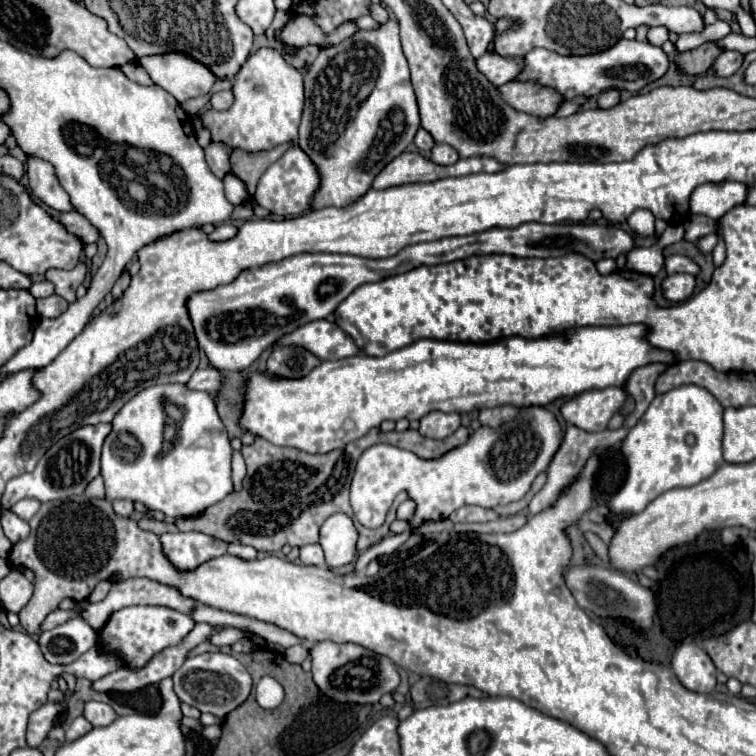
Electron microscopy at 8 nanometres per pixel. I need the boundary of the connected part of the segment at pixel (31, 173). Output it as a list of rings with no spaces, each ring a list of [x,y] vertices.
[[[29,158],[27,160],[27,176],[29,176],[29,186],[31,192],[49,208],[57,212],[71,212],[73,204],[69,200],[69,194],[61,188],[53,166],[45,160],[39,158]]]

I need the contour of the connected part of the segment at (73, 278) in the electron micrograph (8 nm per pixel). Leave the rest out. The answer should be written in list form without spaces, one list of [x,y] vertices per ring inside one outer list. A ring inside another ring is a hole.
[[[79,262],[79,264],[77,264],[75,268],[71,268],[71,270],[49,268],[49,270],[45,272],[45,278],[47,278],[49,282],[53,282],[55,294],[59,294],[61,298],[65,298],[65,300],[71,304],[71,302],[77,300],[77,298],[75,298],[75,290],[77,290],[77,286],[83,282],[85,274],[87,274],[87,266],[85,266],[85,262]]]

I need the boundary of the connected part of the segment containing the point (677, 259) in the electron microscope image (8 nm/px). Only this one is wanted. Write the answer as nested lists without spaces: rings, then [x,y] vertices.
[[[679,254],[665,258],[665,268],[667,268],[667,274],[689,272],[689,274],[693,274],[693,276],[697,276],[699,270],[701,270],[693,260],[689,260],[687,256],[679,256]]]

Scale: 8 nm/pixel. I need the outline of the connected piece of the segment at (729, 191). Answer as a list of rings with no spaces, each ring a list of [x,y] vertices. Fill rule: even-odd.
[[[741,182],[703,184],[691,194],[691,212],[719,220],[725,212],[747,200],[747,190]]]

